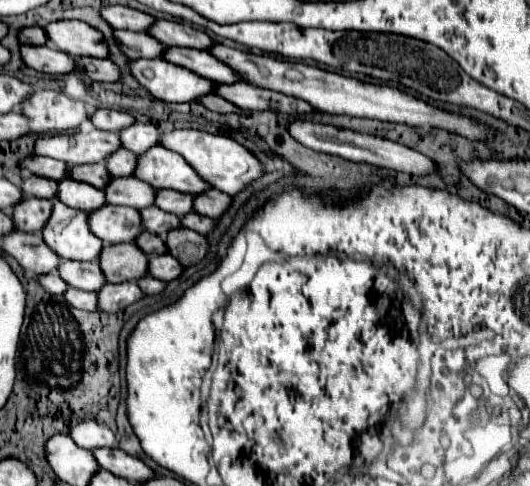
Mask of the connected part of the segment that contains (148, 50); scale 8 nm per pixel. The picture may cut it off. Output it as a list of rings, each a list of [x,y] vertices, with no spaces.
[[[114,29],[112,35],[114,35],[114,39],[118,41],[120,51],[122,51],[128,59],[140,59],[140,57],[156,59],[156,57],[160,57],[162,51],[166,49],[166,45],[156,43],[156,39],[148,37],[148,33]]]

